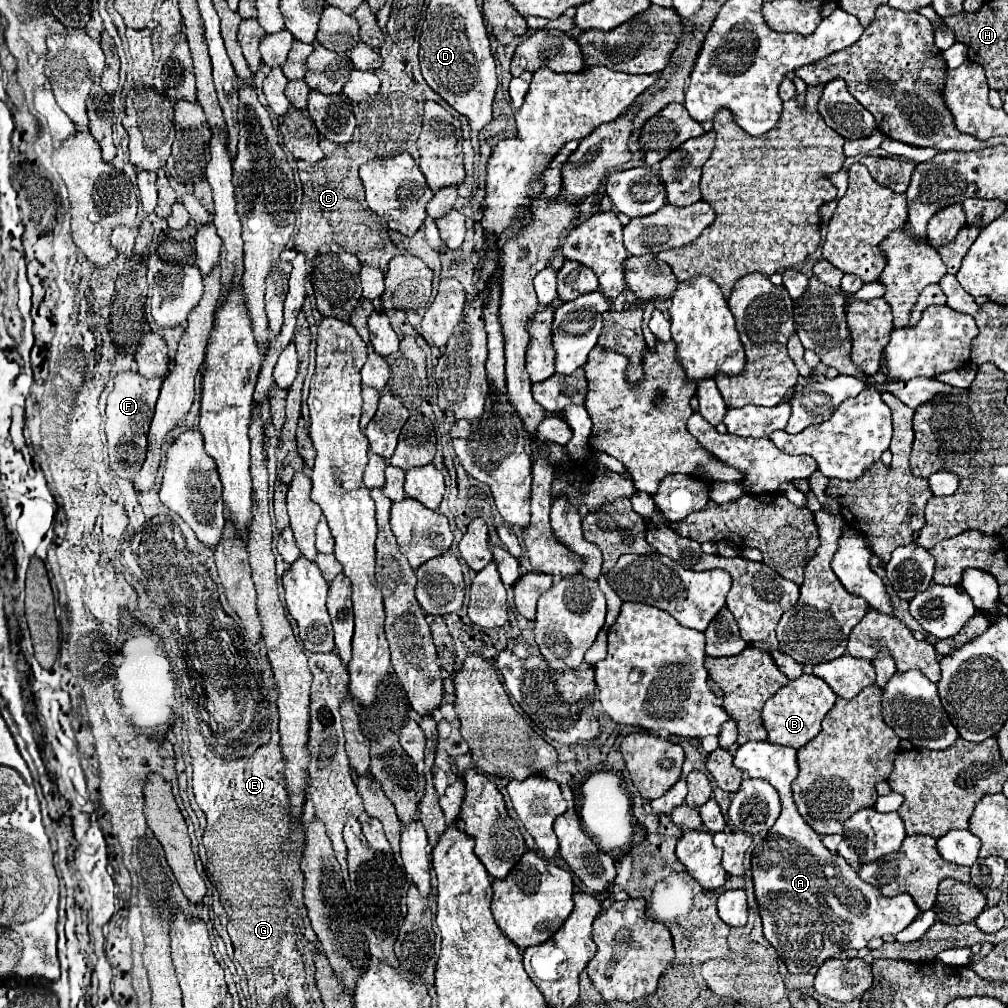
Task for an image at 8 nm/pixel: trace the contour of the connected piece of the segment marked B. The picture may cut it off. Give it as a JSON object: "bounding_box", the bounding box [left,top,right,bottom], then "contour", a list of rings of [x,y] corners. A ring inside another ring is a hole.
{"bounding_box":[762,672,836,750],"contour":[[[804,672],[798,680],[788,682],[772,698],[766,700],[762,708],[762,724],[768,732],[768,742],[800,750],[812,738],[816,738],[816,734],[820,732],[820,724],[828,714],[828,710],[834,706],[834,702],[836,694],[832,692],[832,688],[828,688],[828,684],[818,676],[814,676],[812,672],[808,674]]]}

